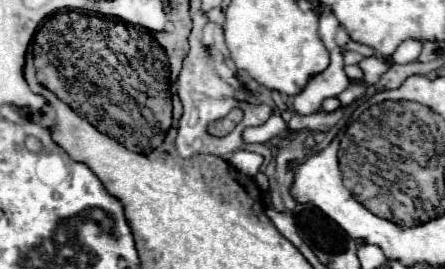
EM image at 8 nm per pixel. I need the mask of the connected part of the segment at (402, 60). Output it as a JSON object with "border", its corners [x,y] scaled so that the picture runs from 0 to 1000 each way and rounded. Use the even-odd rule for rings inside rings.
{"border":[[[910,149],[892,186],[888,201],[879,208],[883,230],[892,238],[919,238],[919,230],[933,230],[946,201],[946,178],[951,178],[951,156],[942,149]]]}

